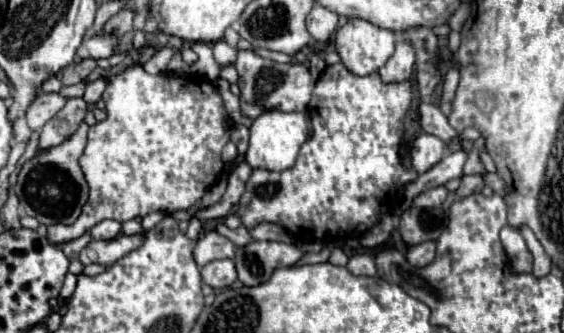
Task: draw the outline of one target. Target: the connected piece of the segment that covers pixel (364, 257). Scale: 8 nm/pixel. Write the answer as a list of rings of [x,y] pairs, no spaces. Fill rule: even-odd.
[[[355,254],[349,258],[347,270],[355,276],[377,276],[377,266],[371,254]]]

